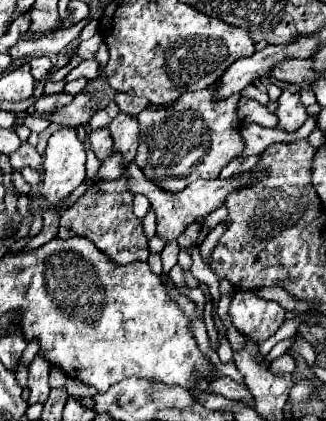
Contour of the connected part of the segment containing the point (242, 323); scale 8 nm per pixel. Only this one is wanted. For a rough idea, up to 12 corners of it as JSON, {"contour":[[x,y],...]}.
{"contour":[[255,293],[231,299],[231,321],[253,341],[267,341],[285,309]]}

